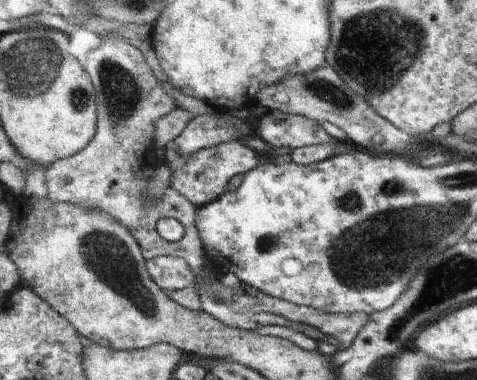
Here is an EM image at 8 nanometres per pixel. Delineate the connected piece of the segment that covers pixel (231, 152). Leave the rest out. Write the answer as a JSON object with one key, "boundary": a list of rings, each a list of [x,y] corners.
{"boundary":[[[239,140],[199,149],[191,159],[181,157],[175,149],[175,143],[167,143],[163,149],[165,153],[162,162],[169,168],[170,173],[168,187],[178,191],[196,208],[204,207],[222,197],[232,177],[245,174],[261,163],[260,155]]]}

